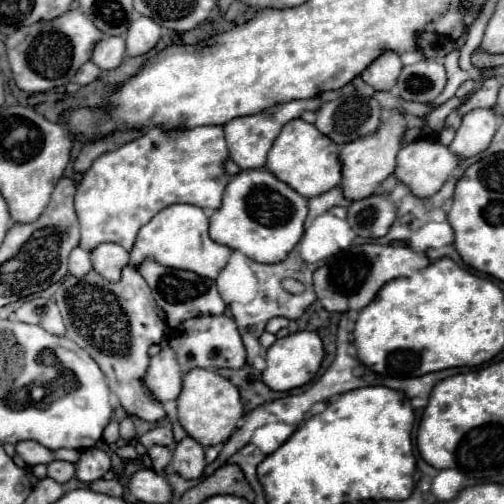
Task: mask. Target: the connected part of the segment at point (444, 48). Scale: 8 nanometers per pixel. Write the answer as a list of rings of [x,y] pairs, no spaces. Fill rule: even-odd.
[[[431,31],[417,33],[415,43],[417,43],[417,51],[427,59],[441,59],[441,57],[449,55],[457,47],[455,39],[451,39],[447,35],[431,33]]]

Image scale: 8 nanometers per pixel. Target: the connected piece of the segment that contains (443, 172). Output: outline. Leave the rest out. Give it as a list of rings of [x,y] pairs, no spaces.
[[[421,137],[413,143],[409,143],[407,147],[403,147],[397,155],[397,169],[395,175],[399,177],[399,181],[403,181],[417,197],[431,197],[435,195],[443,183],[447,181],[449,173],[459,165],[459,155],[455,155],[449,145],[443,145],[439,139],[429,139],[429,137]]]

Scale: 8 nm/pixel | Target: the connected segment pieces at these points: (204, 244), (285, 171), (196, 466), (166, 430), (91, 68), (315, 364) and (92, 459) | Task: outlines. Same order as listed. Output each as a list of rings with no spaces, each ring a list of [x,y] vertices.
[[[171,205],[159,211],[147,225],[143,225],[137,233],[133,249],[129,253],[131,265],[139,267],[145,259],[153,259],[165,267],[179,267],[187,271],[195,271],[197,275],[215,279],[219,271],[229,261],[231,249],[223,247],[209,237],[209,217],[197,205]]]
[[[293,119],[283,127],[279,137],[273,141],[267,153],[265,169],[273,173],[279,181],[295,189],[299,195],[311,199],[339,185],[339,159],[335,159],[335,155],[337,155],[335,143],[331,143],[331,139],[327,139],[315,125],[305,123],[303,119]]]
[[[185,437],[173,449],[171,467],[185,479],[199,479],[205,469],[205,449],[191,437]]]
[[[167,425],[167,427],[155,427],[155,429],[147,431],[139,441],[141,441],[141,445],[145,445],[147,449],[149,449],[151,445],[165,445],[165,447],[173,447],[173,443],[175,443],[173,433],[171,433],[171,427],[169,427],[169,425]]]
[[[87,61],[87,63],[79,69],[79,75],[75,75],[75,81],[77,81],[79,85],[87,85],[87,83],[95,81],[95,79],[99,77],[99,73],[101,73],[101,69],[99,69],[93,61]]]
[[[297,331],[283,339],[277,339],[267,349],[267,353],[265,353],[267,367],[261,373],[261,379],[273,391],[289,391],[289,389],[309,383],[317,375],[321,361],[323,361],[323,345],[321,345],[319,335],[315,331]]]
[[[85,449],[81,451],[81,459],[77,461],[77,479],[83,483],[93,483],[101,479],[109,469],[111,469],[111,459],[105,451],[101,449]]]

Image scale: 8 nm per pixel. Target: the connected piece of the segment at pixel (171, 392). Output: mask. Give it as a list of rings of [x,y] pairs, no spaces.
[[[167,337],[159,343],[159,347],[161,351],[155,357],[151,357],[151,365],[145,375],[145,385],[155,395],[155,399],[165,403],[169,399],[177,399],[177,395],[181,393],[183,371]]]

